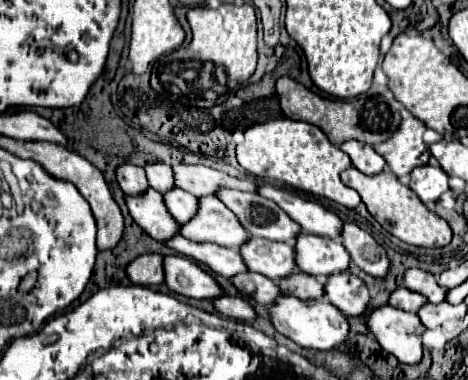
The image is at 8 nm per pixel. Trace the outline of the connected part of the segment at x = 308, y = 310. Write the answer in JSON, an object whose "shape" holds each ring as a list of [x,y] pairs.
{"shape":[[[279,295],[279,301],[275,301],[275,305],[269,307],[269,321],[281,335],[289,337],[291,341],[295,341],[305,349],[319,349],[319,351],[333,349],[341,345],[349,333],[347,317],[339,309],[335,309],[327,299],[301,301],[291,295]]]}

